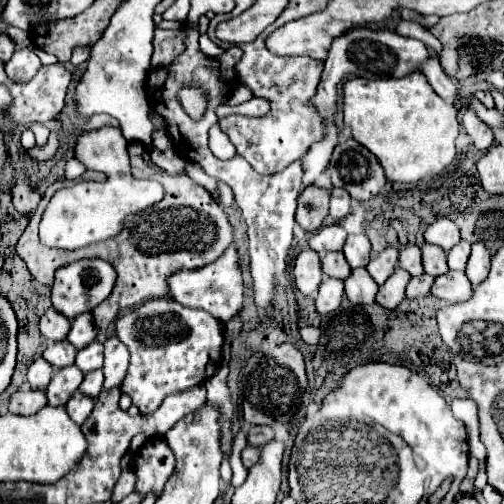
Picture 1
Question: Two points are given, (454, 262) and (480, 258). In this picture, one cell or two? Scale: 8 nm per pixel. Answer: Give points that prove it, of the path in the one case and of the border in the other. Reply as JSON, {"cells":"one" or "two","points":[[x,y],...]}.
{"cells":"two","points":[[465,271],[468,263],[468,258],[471,254],[471,243]]}

